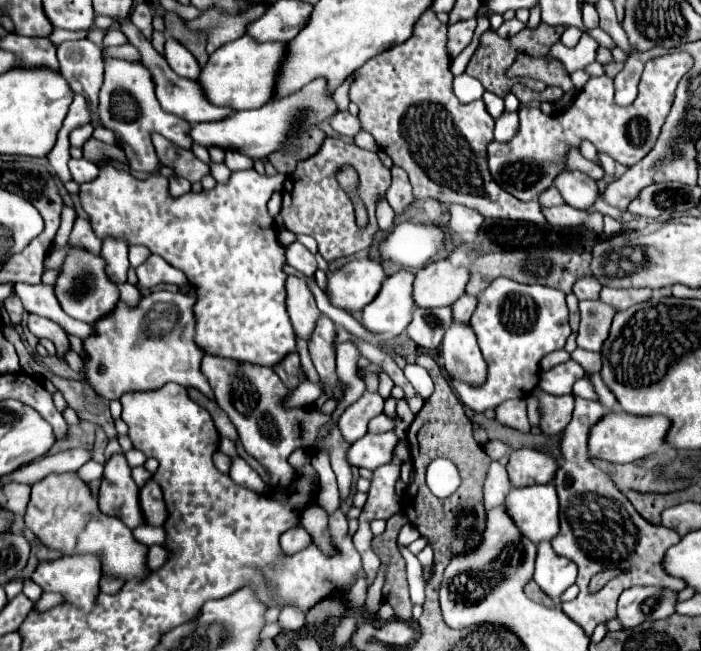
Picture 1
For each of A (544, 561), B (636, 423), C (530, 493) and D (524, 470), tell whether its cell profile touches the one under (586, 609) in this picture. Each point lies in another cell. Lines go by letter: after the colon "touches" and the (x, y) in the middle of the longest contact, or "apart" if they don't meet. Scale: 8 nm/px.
A: touches (565, 557)
B: touches (588, 436)
C: touches (558, 509)
D: touches (555, 472)

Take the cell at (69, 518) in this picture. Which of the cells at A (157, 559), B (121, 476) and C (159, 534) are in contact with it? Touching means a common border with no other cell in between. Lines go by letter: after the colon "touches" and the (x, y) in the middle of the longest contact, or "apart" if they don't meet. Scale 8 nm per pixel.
A: touches (146, 560)
B: touches (110, 516)
C: touches (138, 541)

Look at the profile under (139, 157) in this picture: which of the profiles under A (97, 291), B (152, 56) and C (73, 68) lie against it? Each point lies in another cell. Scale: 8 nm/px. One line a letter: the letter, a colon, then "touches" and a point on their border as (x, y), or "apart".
A: apart
B: touches (157, 96)
C: touches (99, 92)

